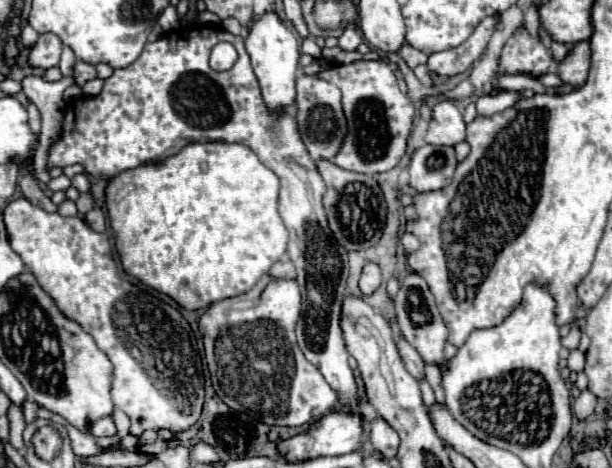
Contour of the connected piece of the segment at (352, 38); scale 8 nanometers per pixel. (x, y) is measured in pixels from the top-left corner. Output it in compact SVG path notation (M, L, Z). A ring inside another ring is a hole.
M348 26L344 30L344 34L338 38L338 46L344 50L344 52L354 52L358 46L360 46L362 38L360 34L354 30L354 26Z

